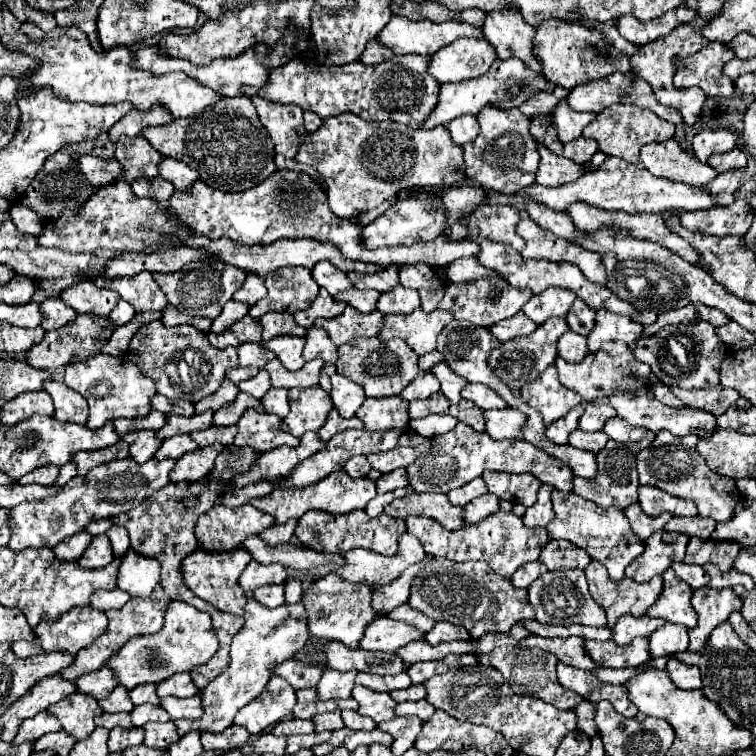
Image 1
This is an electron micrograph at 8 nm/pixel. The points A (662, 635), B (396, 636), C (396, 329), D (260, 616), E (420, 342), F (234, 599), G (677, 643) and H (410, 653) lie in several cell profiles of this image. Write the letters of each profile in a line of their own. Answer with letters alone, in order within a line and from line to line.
A G
B
C E
D
F
H

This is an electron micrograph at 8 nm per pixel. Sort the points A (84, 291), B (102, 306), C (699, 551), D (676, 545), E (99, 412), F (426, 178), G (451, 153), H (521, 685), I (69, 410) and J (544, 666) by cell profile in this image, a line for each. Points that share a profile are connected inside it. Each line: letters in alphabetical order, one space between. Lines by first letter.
A B
C
D
E
F G
H J
I

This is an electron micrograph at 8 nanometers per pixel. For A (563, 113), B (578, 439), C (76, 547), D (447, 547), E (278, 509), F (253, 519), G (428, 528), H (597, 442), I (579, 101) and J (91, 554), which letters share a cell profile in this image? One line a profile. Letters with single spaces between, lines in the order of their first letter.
A
B H
C
D G
E
F
I
J

